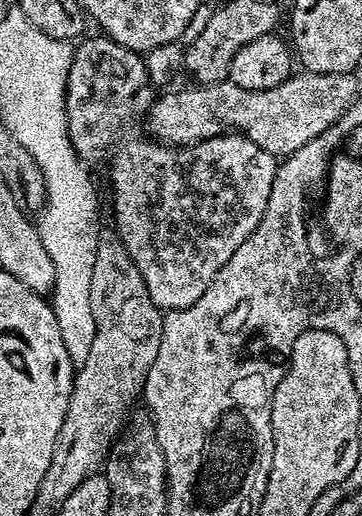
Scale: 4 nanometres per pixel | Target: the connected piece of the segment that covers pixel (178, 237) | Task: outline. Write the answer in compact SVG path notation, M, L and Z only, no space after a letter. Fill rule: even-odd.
M105 36L83 37L73 47L73 52L74 59L72 60L72 68L68 72L68 84L66 85L66 119L68 120L70 142L74 147L80 147L81 157L86 160L100 157L105 152L106 146L110 146L110 190L114 193L115 223L113 222L113 225L117 229L120 240L124 244L124 248L128 248L128 256L132 256L132 264L136 264L140 276L144 276L148 296L152 296L158 309L169 312L188 308L192 304L196 304L196 300L200 300L200 296L204 296L204 292L208 292L208 284L212 284L212 280L216 280L216 272L220 272L220 268L224 268L224 264L228 264L228 260L232 260L236 248L240 248L240 244L244 244L244 240L248 240L248 236L252 236L252 232L256 232L256 224L260 224L260 220L264 216L264 208L268 208L268 195L272 192L272 180L278 171L275 155L264 152L264 148L258 147L256 143L243 137L240 133L222 134L218 138L206 139L191 146L163 145L151 140L144 136L143 122L150 106L156 99L156 90L150 85L145 57L139 51L124 48ZM82 126L110 126L111 134L94 134L91 136L90 142L81 146Z

